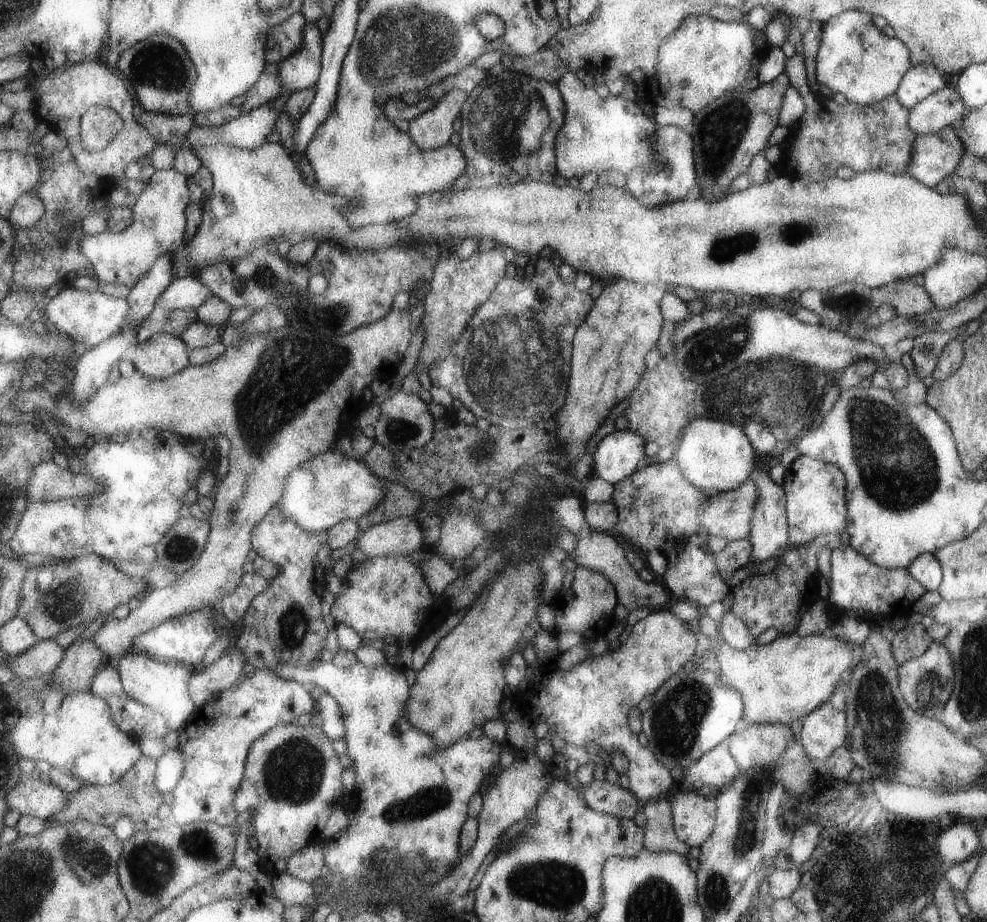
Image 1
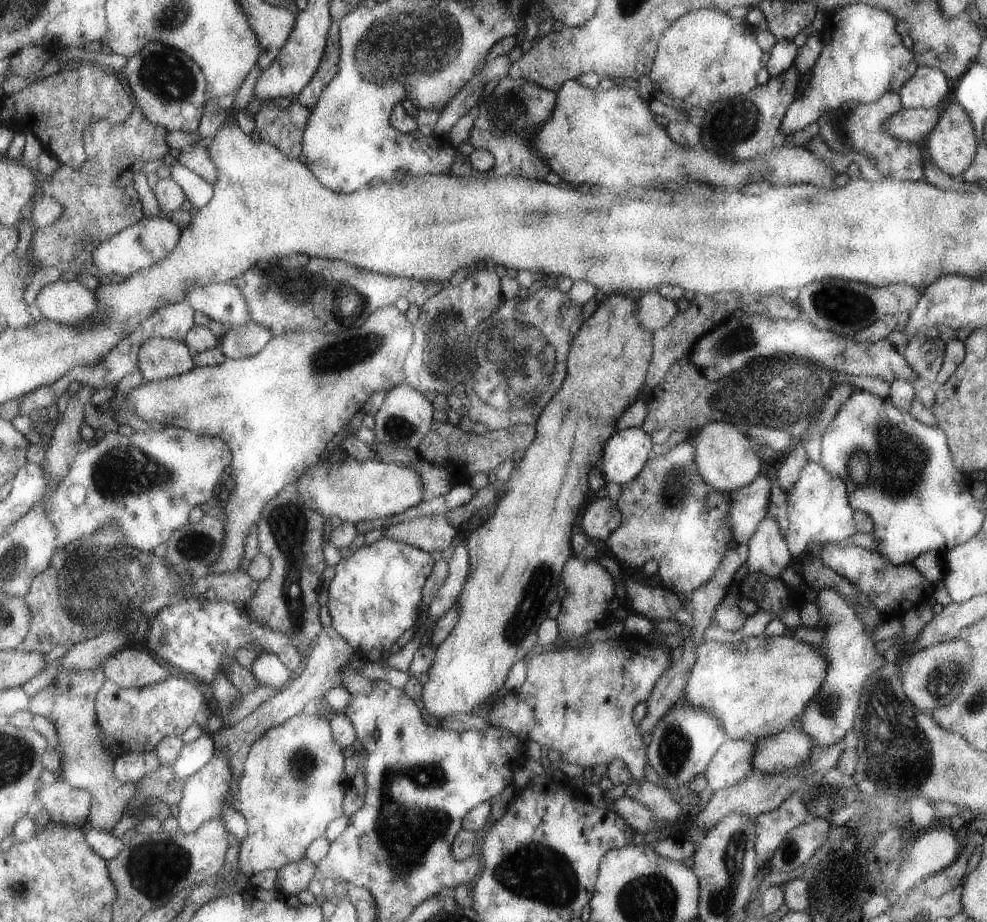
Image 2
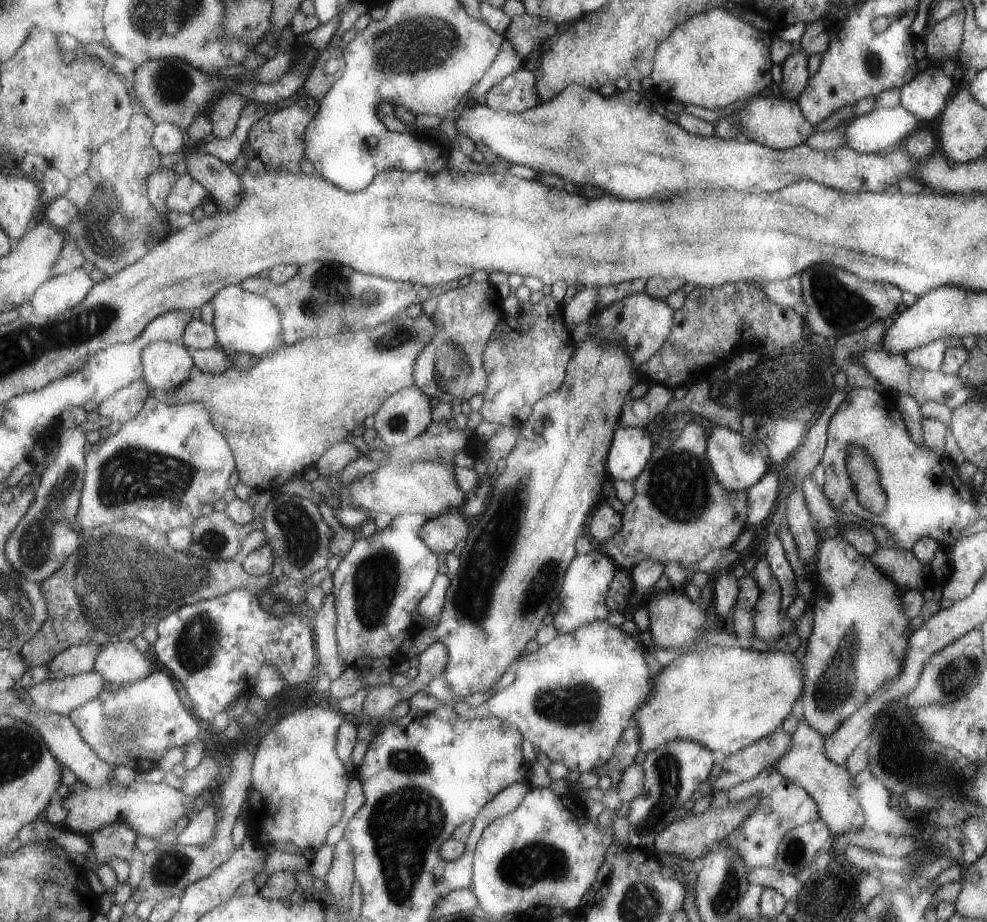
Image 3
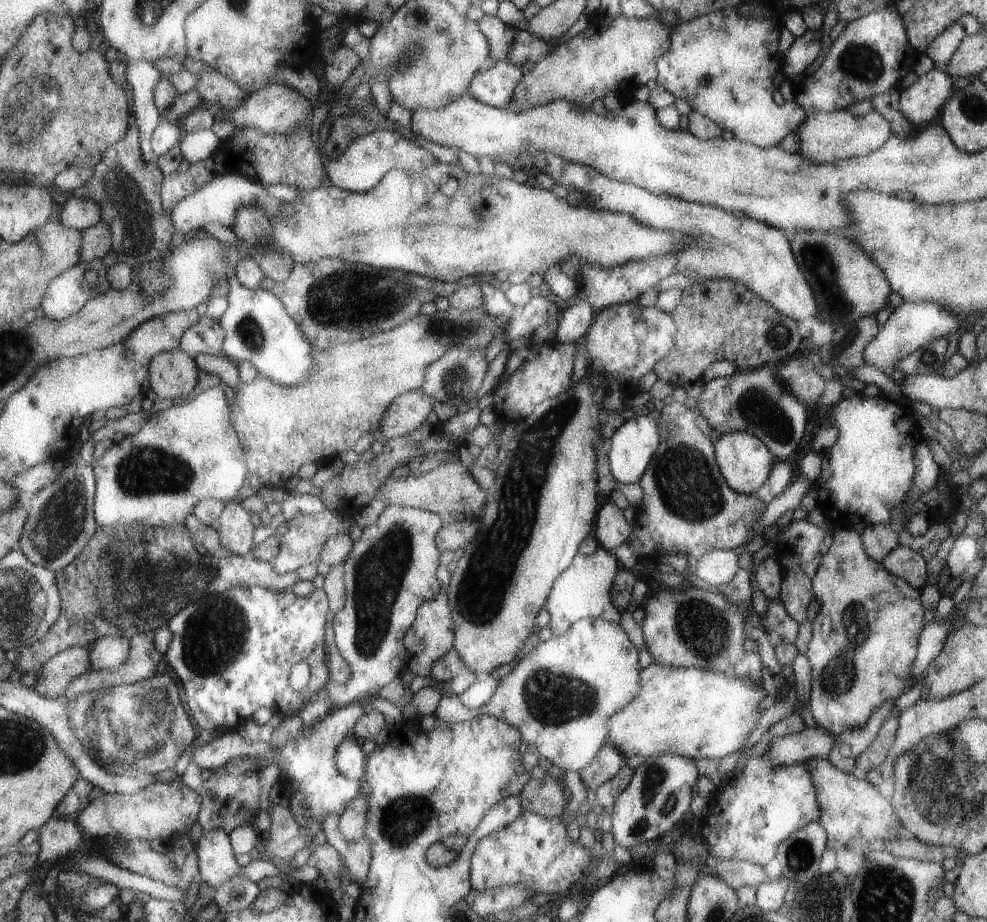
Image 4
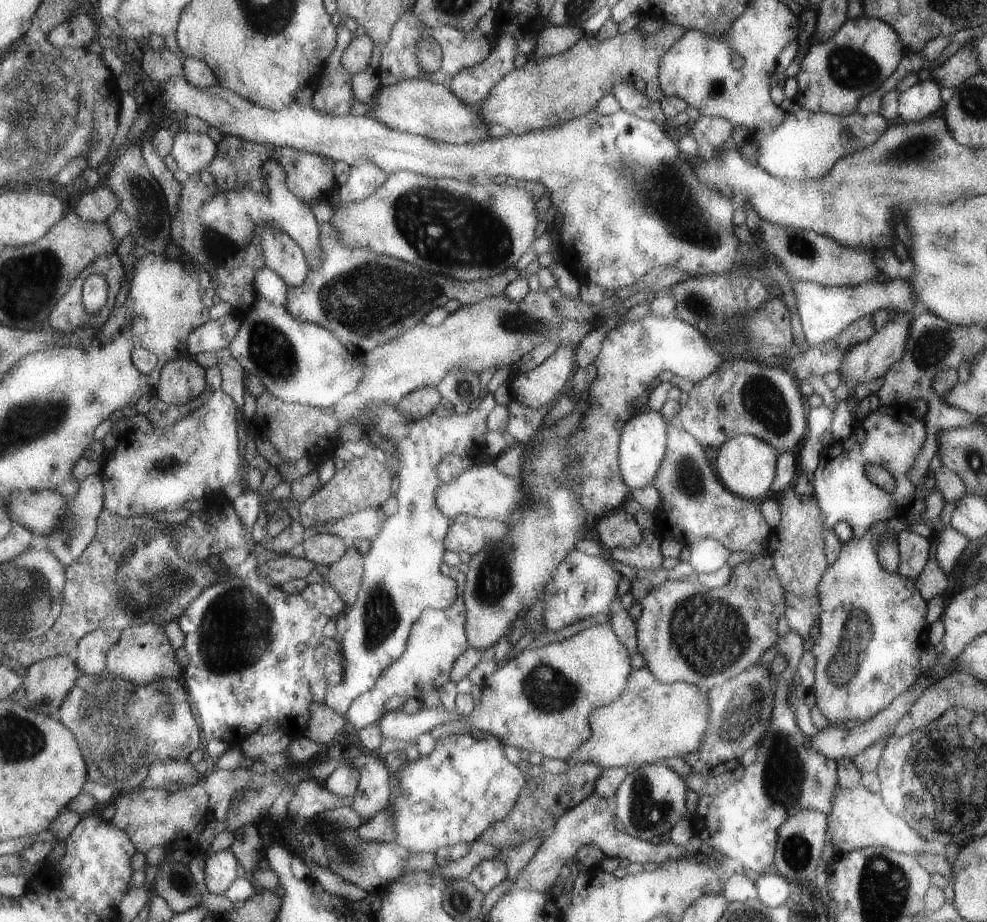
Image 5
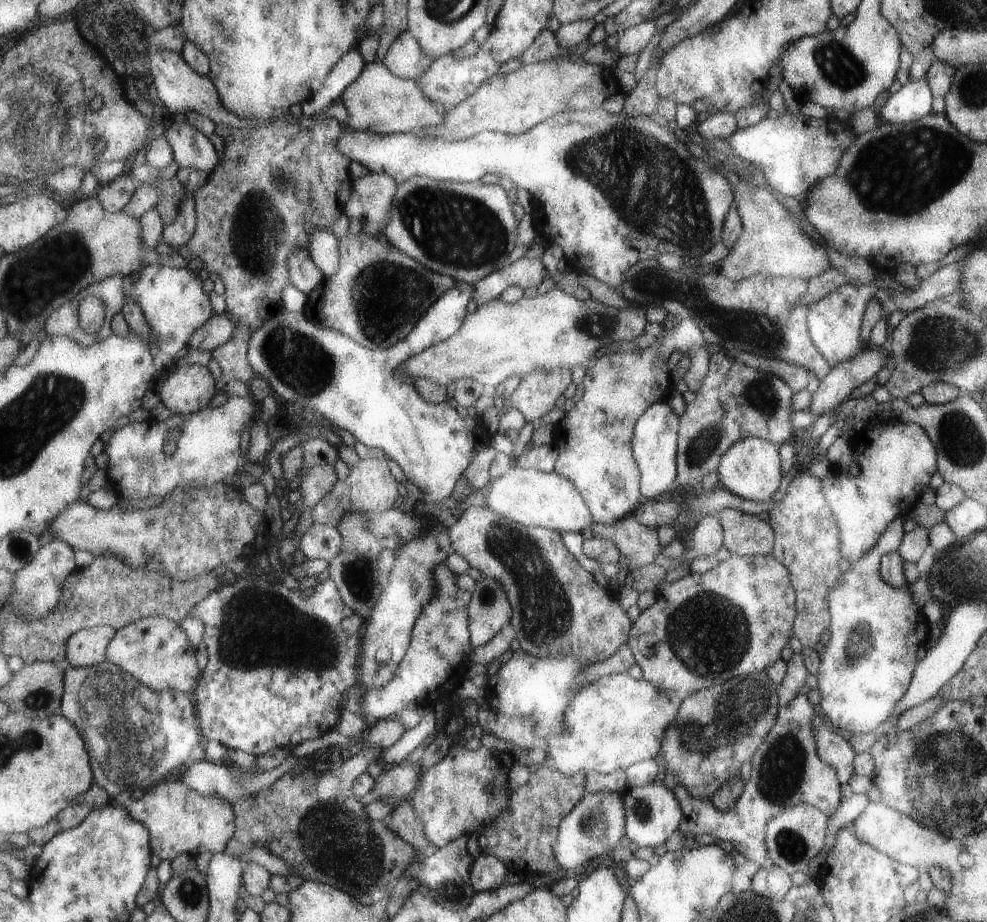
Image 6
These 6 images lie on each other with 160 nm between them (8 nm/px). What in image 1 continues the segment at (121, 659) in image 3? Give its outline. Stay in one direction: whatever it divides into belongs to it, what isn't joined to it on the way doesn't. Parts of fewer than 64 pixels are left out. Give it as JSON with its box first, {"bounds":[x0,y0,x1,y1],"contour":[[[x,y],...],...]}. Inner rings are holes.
{"bounds":[118,650,199,731],"contour":[[[129,650],[119,661],[118,669],[127,694],[142,705],[148,706],[154,713],[165,716],[171,731],[185,727],[198,710],[199,706],[195,704],[189,692],[194,669],[172,661],[159,662],[153,660],[147,653],[140,653],[137,650]]]}

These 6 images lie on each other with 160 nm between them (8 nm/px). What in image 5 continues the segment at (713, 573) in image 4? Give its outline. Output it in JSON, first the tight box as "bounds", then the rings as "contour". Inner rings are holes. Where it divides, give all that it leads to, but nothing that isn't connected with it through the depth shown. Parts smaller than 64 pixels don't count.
{"bounds":[687,536,730,573],"contour":[[[704,536],[689,546],[690,554],[687,561],[693,570],[699,573],[710,573],[725,564],[730,552],[717,539]]]}

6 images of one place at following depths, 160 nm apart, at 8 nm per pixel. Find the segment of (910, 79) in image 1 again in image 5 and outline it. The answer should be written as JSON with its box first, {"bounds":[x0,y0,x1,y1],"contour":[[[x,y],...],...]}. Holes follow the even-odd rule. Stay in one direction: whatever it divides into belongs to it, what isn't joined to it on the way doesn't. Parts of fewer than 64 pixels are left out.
{"bounds":[898,79,943,122],"contour":[[[933,79],[917,80],[911,87],[898,94],[898,120],[917,122],[940,113],[943,104],[939,92],[939,85]]]}

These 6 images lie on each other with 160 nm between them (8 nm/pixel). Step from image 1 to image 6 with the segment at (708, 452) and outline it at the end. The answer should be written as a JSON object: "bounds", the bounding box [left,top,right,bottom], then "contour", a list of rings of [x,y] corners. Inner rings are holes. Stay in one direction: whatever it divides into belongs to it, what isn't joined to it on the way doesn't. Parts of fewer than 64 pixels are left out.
{"bounds":[717,437,786,501],"contour":[[[745,437],[733,443],[722,455],[717,466],[719,487],[743,500],[763,501],[775,497],[786,481],[780,468],[780,445],[759,437]]]}

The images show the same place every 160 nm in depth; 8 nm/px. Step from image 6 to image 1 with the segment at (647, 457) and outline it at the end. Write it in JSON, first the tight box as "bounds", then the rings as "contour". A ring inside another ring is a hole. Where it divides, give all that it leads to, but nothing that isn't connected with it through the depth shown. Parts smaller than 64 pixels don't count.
{"bounds":[592,428,644,485],"contour":[[[629,428],[620,431],[614,431],[601,438],[594,446],[592,453],[592,475],[608,482],[610,485],[621,483],[623,479],[634,474],[637,470],[637,462],[644,458],[643,444],[644,438],[641,438],[639,432]]]}

